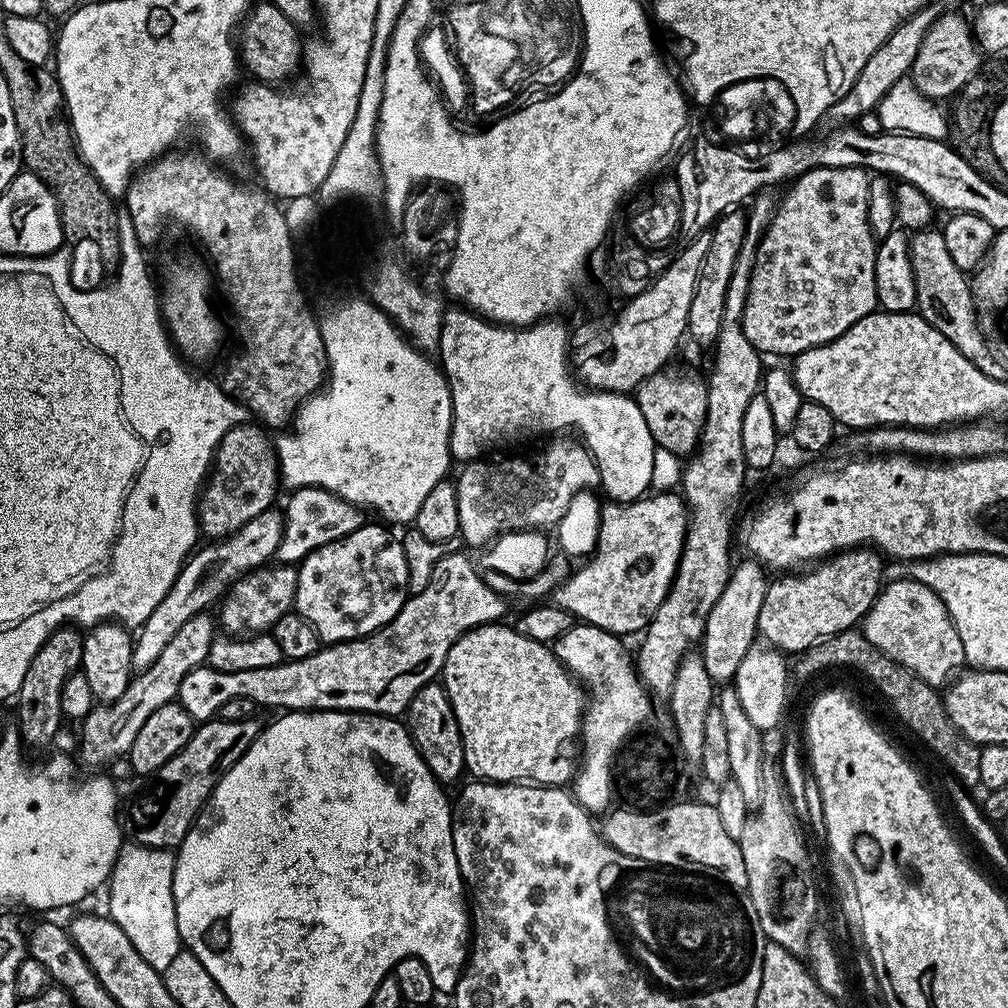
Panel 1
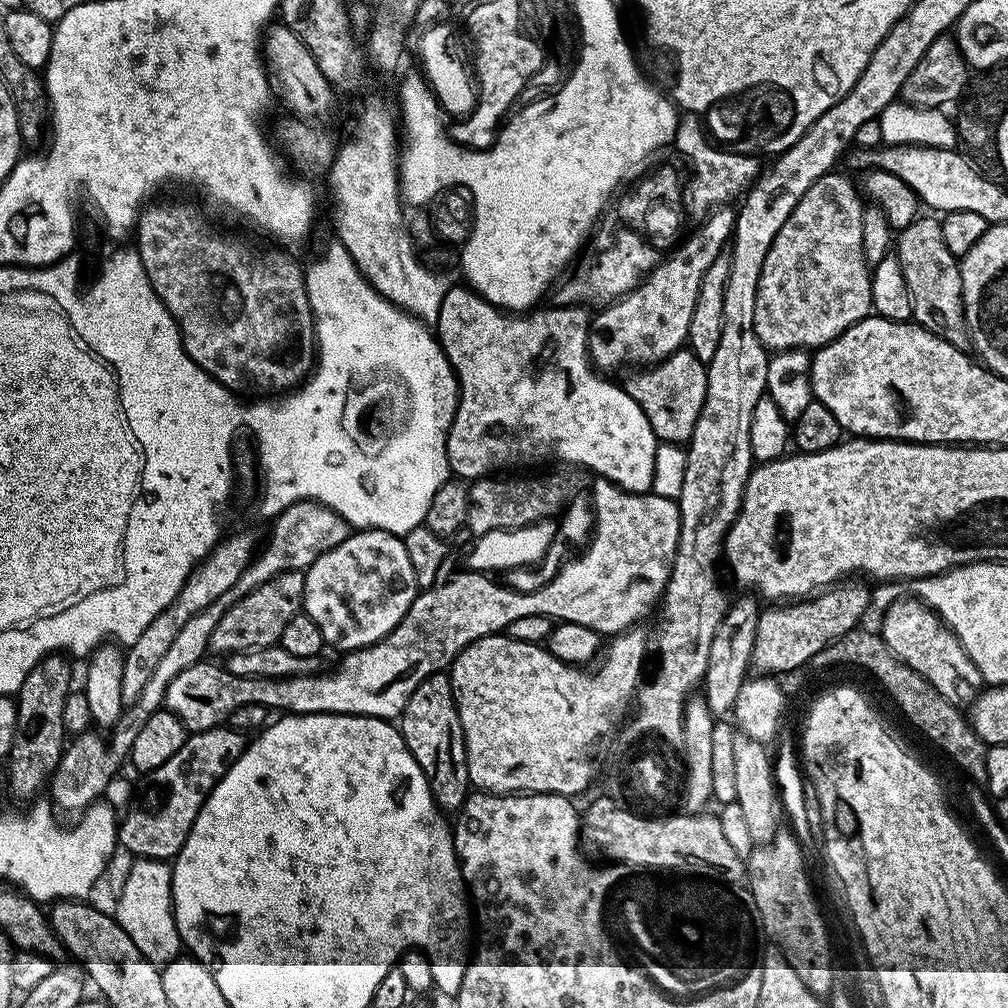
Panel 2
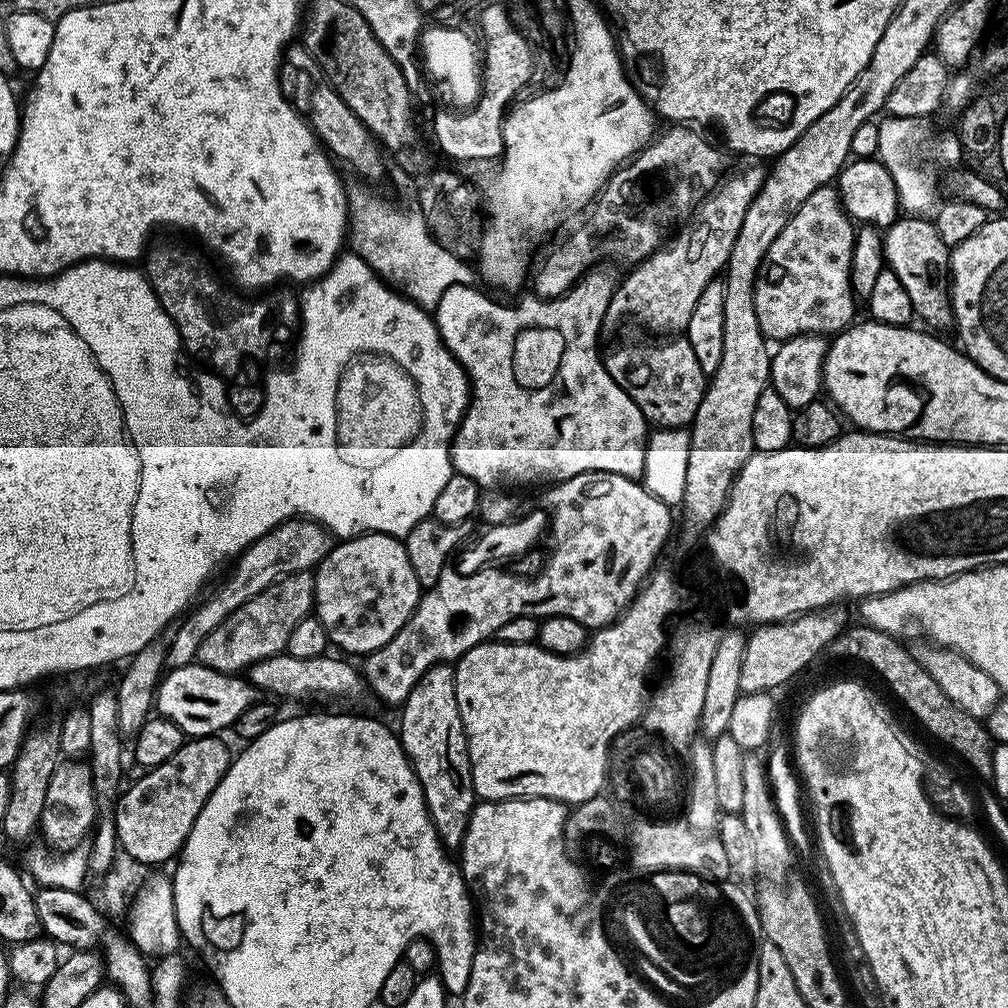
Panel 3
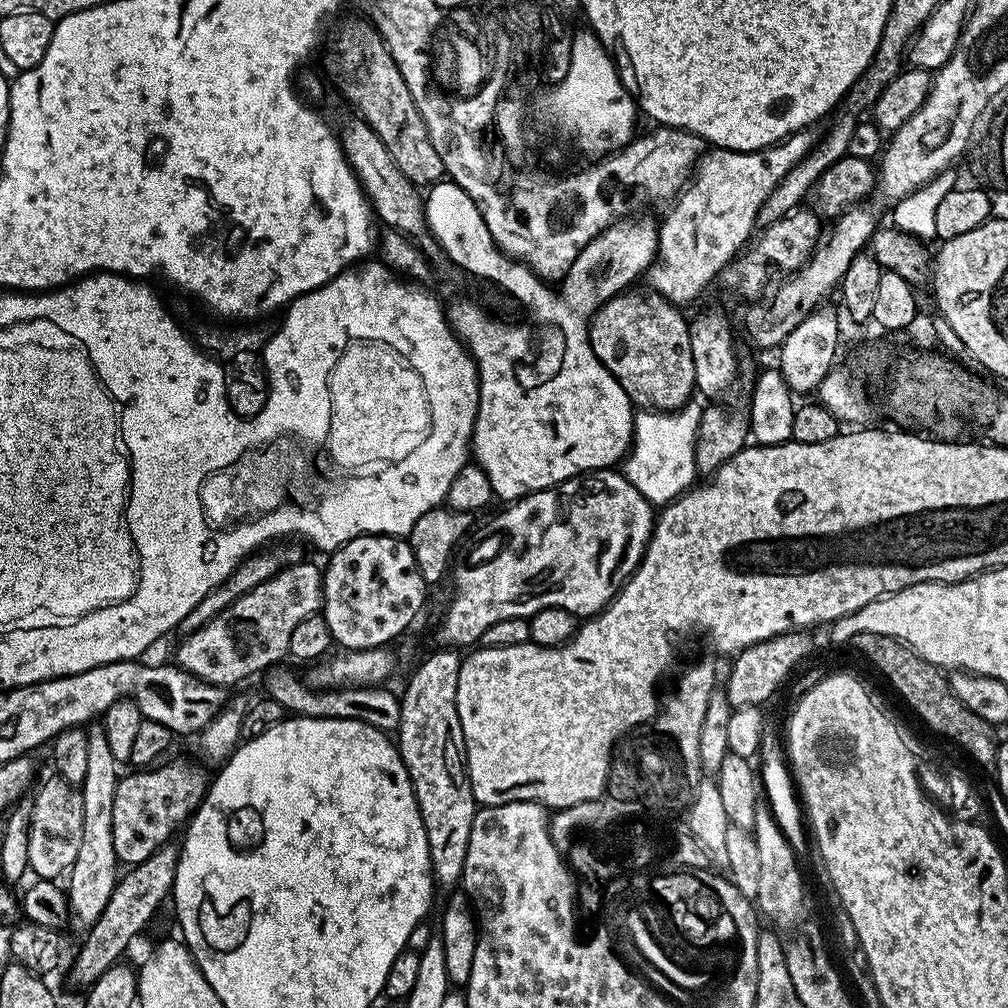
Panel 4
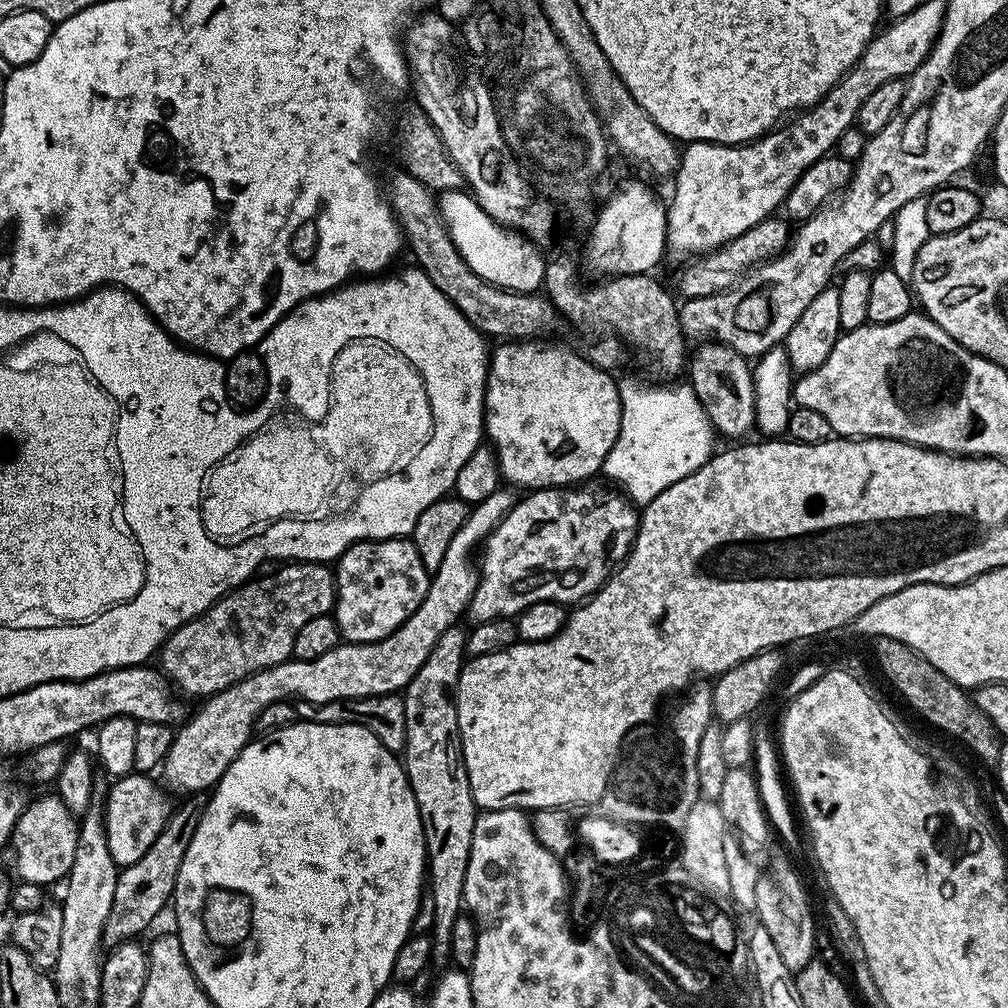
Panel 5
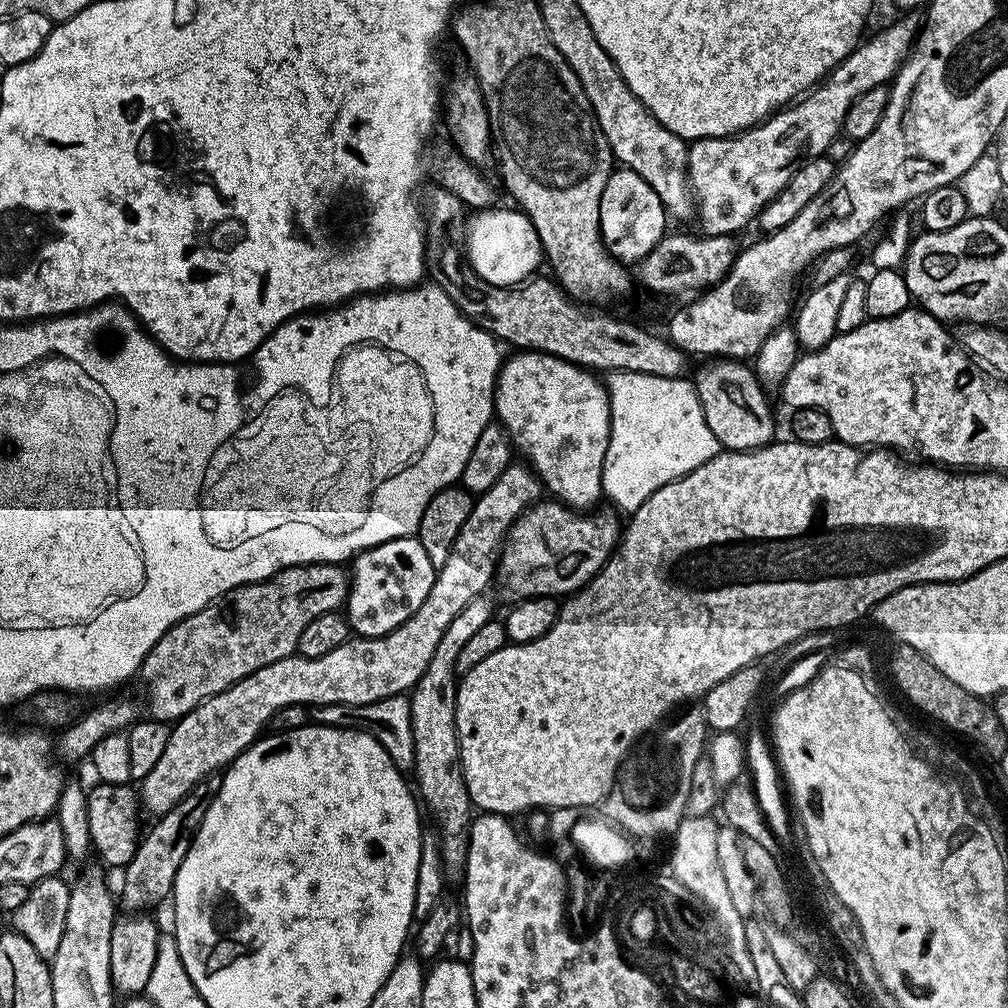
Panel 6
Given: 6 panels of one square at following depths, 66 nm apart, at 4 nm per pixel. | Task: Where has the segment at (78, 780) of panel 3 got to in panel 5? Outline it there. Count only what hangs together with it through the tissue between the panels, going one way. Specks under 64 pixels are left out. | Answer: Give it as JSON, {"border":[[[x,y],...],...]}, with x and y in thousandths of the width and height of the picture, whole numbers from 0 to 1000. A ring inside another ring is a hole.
{"border":[[[49,788],[38,791],[33,798],[31,795],[18,812],[10,834],[12,853],[16,856],[19,872],[25,877],[59,878],[73,859],[73,843],[77,843],[78,830],[76,811],[72,810],[60,790]]]}

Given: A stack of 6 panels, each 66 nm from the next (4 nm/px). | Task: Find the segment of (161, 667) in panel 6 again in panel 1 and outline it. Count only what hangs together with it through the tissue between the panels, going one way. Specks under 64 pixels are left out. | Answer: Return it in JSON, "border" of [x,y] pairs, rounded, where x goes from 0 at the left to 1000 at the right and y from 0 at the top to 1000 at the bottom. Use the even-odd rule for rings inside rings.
{"border":[[[263,562],[253,567],[245,567],[222,588],[217,600],[216,619],[223,628],[235,633],[245,632],[247,629],[262,629],[270,624],[276,613],[280,613],[280,609],[291,606],[296,585],[296,566],[290,562],[270,563]]]}

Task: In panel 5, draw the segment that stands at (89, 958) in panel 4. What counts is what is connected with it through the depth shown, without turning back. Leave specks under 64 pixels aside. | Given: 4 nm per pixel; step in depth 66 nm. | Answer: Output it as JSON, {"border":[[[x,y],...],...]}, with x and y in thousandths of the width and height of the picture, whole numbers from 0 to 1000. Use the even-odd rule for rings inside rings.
{"border":[[[190,788],[184,794],[187,794],[184,798],[176,797],[172,801],[171,810],[165,815],[165,819],[161,819],[161,827],[157,827],[157,831],[153,831],[153,839],[149,839],[149,843],[145,843],[145,847],[141,847],[141,851],[137,851],[137,855],[118,862],[113,879],[113,899],[109,899],[109,911],[105,911],[103,920],[102,936],[104,938],[114,938],[124,937],[126,933],[139,931],[139,928],[154,915],[155,908],[166,897],[168,900],[175,884],[175,872],[177,863],[181,859],[181,851],[188,839],[188,831],[192,831],[192,823],[196,823],[196,815],[200,812],[202,801],[206,799],[206,790],[202,788]]]}

